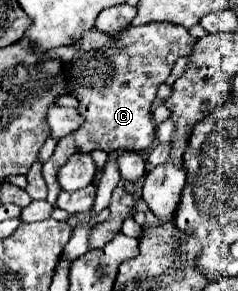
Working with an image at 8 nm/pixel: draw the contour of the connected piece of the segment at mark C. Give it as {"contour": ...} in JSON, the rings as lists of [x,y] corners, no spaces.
{"contour":[[[153,22],[137,28],[129,26],[119,30],[115,36],[101,34],[93,28],[87,30],[75,44],[47,52],[49,58],[59,60],[67,70],[67,92],[79,100],[77,110],[83,118],[83,124],[73,134],[59,138],[53,156],[43,164],[49,202],[55,202],[61,192],[57,186],[57,172],[71,154],[91,150],[143,152],[151,146],[155,140],[153,100],[157,98],[157,88],[171,74],[175,60],[193,52],[195,42],[197,40],[191,38],[183,26]]]}

